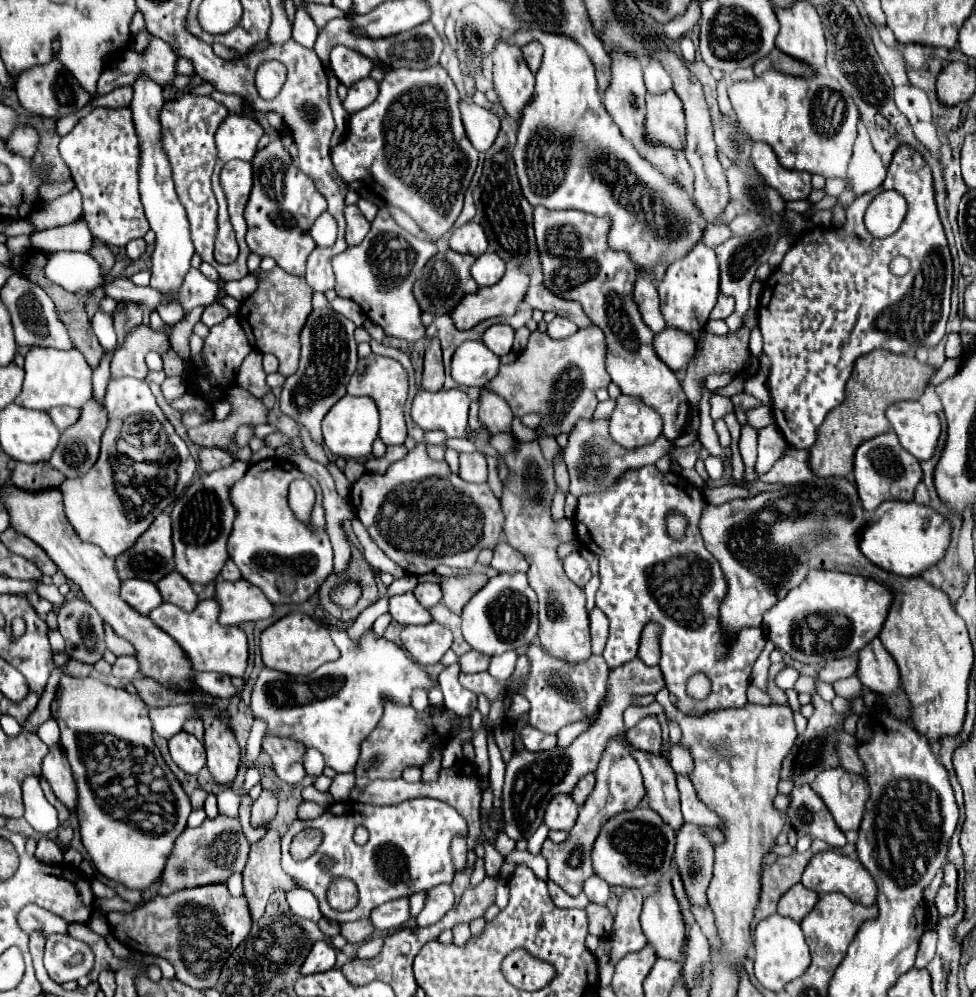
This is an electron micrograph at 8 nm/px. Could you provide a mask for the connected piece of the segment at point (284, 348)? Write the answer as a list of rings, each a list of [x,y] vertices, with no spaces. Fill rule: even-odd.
[[[274,268],[272,272],[260,272],[256,270],[260,278],[260,286],[254,292],[252,298],[242,302],[238,312],[240,324],[252,346],[266,354],[274,354],[280,362],[280,372],[284,376],[290,376],[298,368],[298,356],[300,356],[300,328],[304,326],[304,320],[308,318],[308,312],[312,310],[312,288],[306,284],[304,278],[292,276],[284,272],[282,268]]]

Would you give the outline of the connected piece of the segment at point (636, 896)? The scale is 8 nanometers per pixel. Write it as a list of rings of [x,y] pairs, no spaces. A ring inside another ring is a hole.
[[[626,890],[618,904],[618,914],[614,918],[614,930],[610,934],[612,956],[610,962],[618,964],[626,954],[638,952],[646,946],[646,936],[640,928],[640,912],[642,912],[642,892],[640,890]]]

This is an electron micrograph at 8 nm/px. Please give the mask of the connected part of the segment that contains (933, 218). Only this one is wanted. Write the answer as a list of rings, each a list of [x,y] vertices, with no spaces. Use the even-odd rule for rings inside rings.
[[[904,146],[900,148],[900,152],[896,152],[888,168],[886,182],[876,188],[874,194],[868,192],[864,196],[858,196],[848,206],[848,218],[842,226],[816,226],[812,230],[806,230],[786,252],[780,266],[764,282],[758,304],[758,324],[764,338],[764,354],[770,358],[768,388],[772,396],[772,412],[776,426],[784,434],[786,442],[798,450],[812,448],[812,444],[816,442],[816,432],[824,422],[826,414],[844,402],[846,382],[852,376],[854,362],[860,356],[876,348],[912,354],[920,344],[936,346],[946,332],[946,322],[950,314],[950,290],[952,256],[936,212],[932,174],[930,168],[924,164],[922,156],[916,150]],[[884,190],[896,190],[898,194],[902,194],[908,202],[908,214],[894,234],[890,234],[888,238],[874,238],[866,230],[864,214],[870,202]],[[896,256],[904,256],[910,260],[908,274],[896,276],[890,272],[890,262]]]

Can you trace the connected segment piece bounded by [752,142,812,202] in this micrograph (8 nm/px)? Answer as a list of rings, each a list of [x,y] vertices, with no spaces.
[[[754,142],[752,146],[752,160],[756,170],[764,176],[764,180],[778,190],[784,202],[788,200],[806,200],[812,192],[812,174],[800,170],[784,168],[778,158],[774,156],[772,148],[762,142]]]

